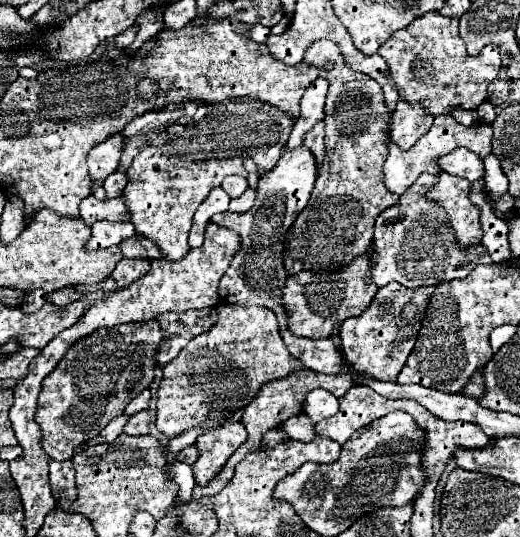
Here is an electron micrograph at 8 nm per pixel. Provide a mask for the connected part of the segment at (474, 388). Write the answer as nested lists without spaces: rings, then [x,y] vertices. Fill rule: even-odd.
[[[479,369],[469,379],[469,383],[461,389],[461,395],[467,395],[467,397],[473,397],[473,399],[481,399],[483,393],[485,393],[485,379],[483,379],[483,369]]]

